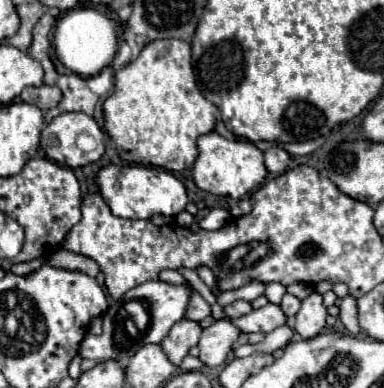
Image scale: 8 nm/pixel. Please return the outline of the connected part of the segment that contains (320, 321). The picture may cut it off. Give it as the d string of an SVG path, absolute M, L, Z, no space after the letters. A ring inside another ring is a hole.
M312 293L302 300L298 315L296 315L296 331L302 339L312 339L318 335L326 325L326 307L322 305L322 295Z

